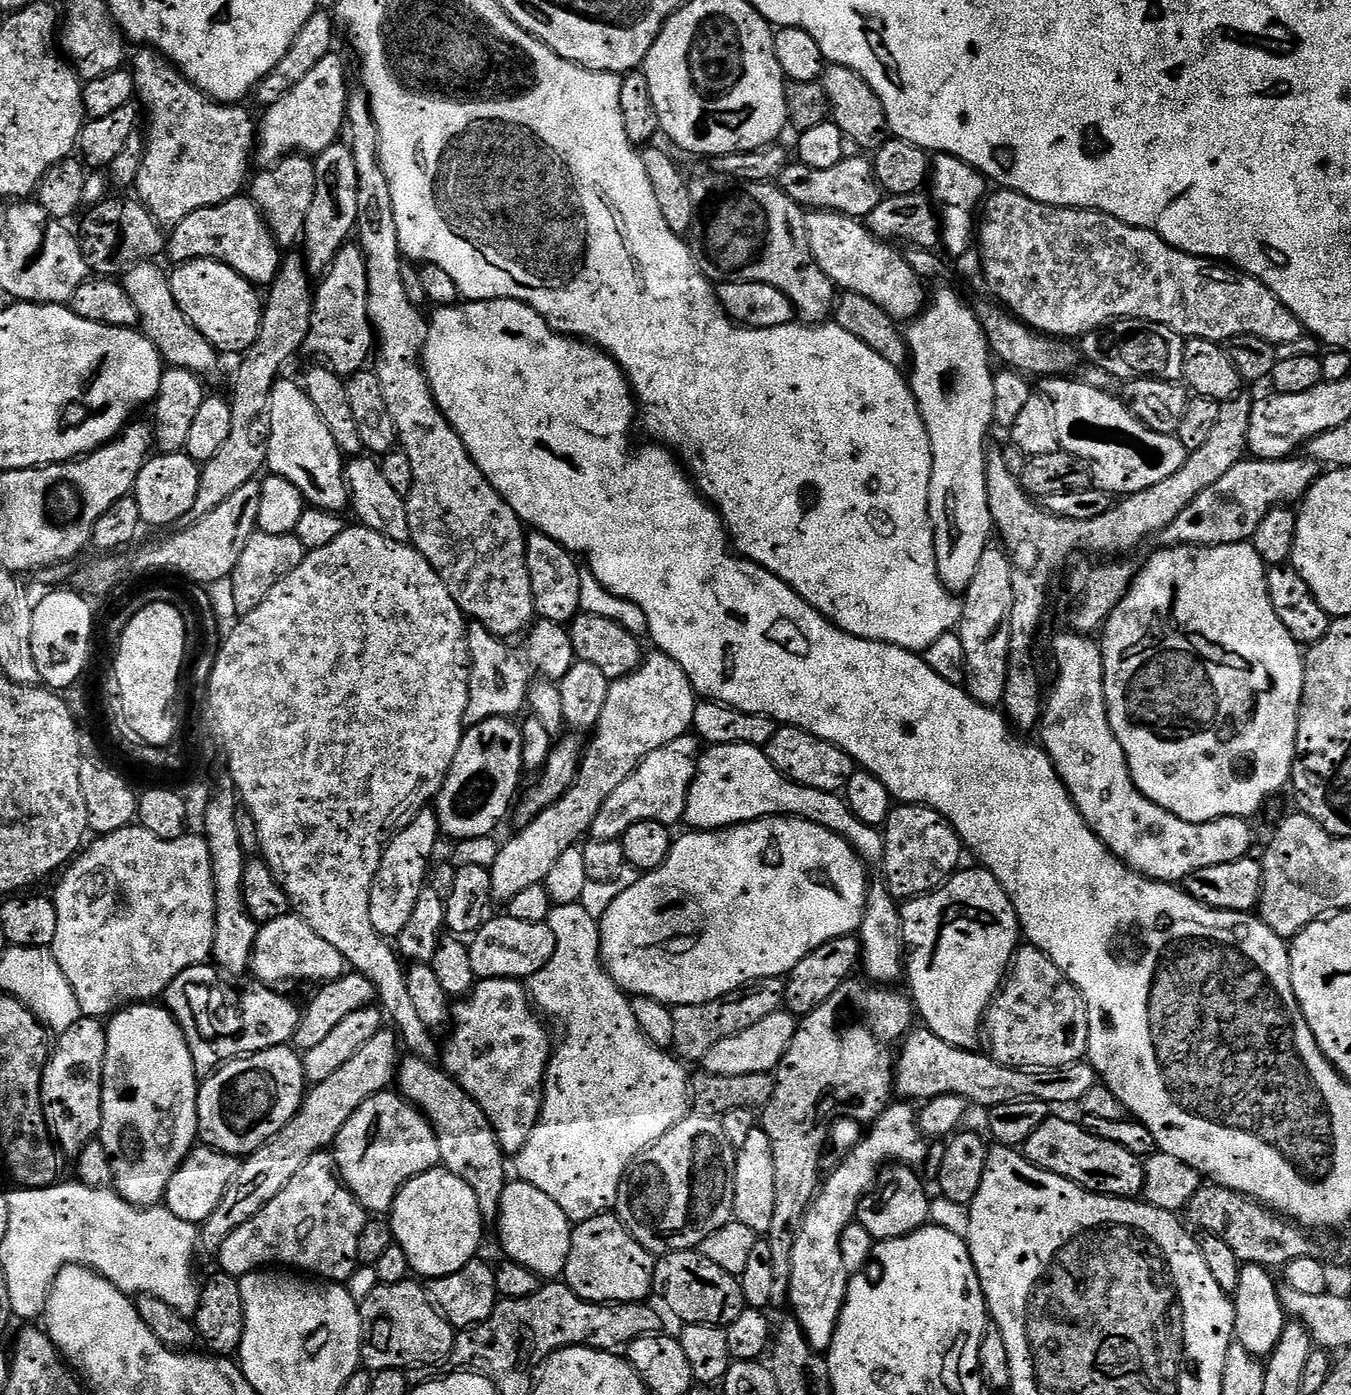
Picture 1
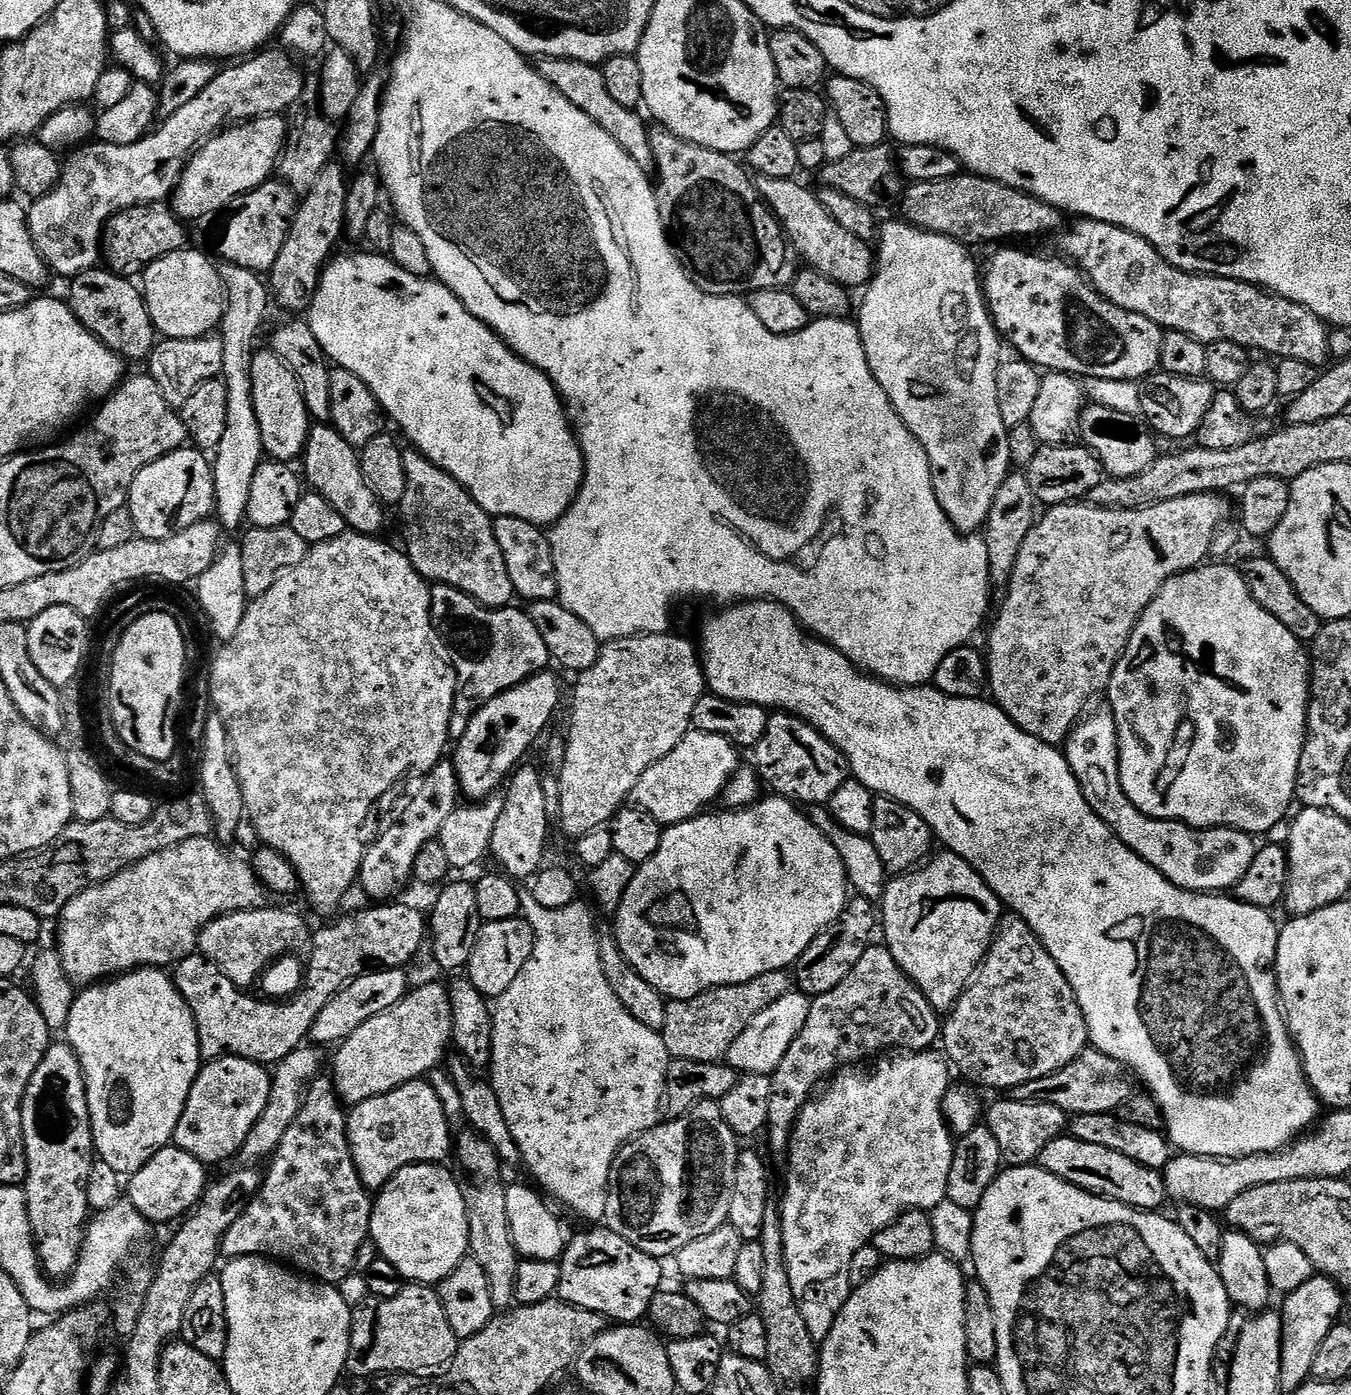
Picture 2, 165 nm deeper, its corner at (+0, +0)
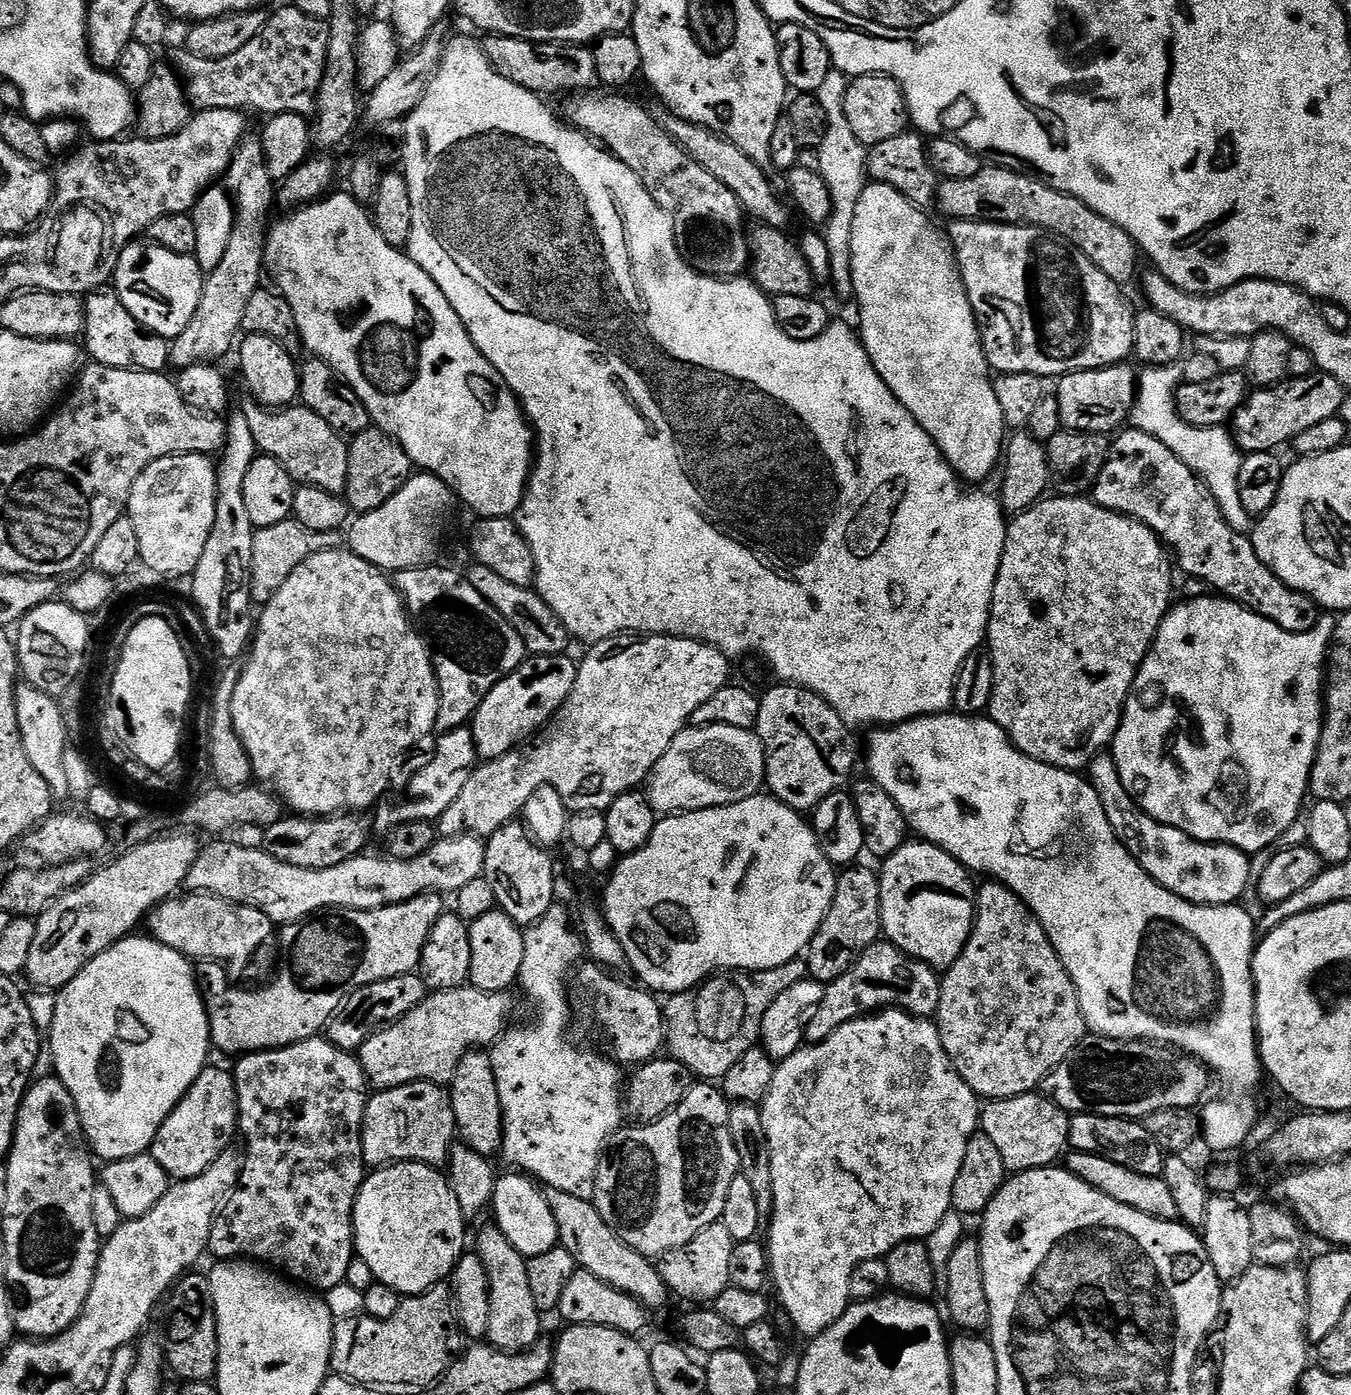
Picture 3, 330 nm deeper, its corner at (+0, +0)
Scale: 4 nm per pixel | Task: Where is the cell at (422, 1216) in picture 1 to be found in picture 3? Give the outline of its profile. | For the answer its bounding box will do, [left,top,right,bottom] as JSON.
[352,1164,466,1298]

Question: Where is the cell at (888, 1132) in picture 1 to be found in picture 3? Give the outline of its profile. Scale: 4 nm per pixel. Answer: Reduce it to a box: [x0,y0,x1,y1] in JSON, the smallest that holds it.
[758,1008,982,1338]

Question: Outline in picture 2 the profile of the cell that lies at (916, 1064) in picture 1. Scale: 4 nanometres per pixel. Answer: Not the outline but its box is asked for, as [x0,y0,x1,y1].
[1011,1047,1134,1116]

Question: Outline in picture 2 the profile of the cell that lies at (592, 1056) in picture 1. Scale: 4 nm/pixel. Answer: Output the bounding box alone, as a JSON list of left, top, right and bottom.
[490,898,670,1222]

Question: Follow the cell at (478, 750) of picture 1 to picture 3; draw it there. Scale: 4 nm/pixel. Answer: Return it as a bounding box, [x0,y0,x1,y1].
[470,654,578,761]

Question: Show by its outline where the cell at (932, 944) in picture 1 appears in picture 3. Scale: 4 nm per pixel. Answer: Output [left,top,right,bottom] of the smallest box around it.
[878,838,974,970]

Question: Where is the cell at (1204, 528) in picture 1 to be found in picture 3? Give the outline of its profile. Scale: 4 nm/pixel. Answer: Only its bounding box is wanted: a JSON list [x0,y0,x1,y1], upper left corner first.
[986,494,1172,770]

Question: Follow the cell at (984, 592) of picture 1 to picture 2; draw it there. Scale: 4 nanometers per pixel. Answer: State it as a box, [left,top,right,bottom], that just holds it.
[982,470,1038,589]

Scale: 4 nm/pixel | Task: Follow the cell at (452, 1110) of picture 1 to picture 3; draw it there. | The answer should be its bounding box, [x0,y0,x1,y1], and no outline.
[474,1223,542,1352]

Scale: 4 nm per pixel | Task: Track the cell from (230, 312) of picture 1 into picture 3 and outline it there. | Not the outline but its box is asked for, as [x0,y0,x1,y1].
[114,242,206,342]

